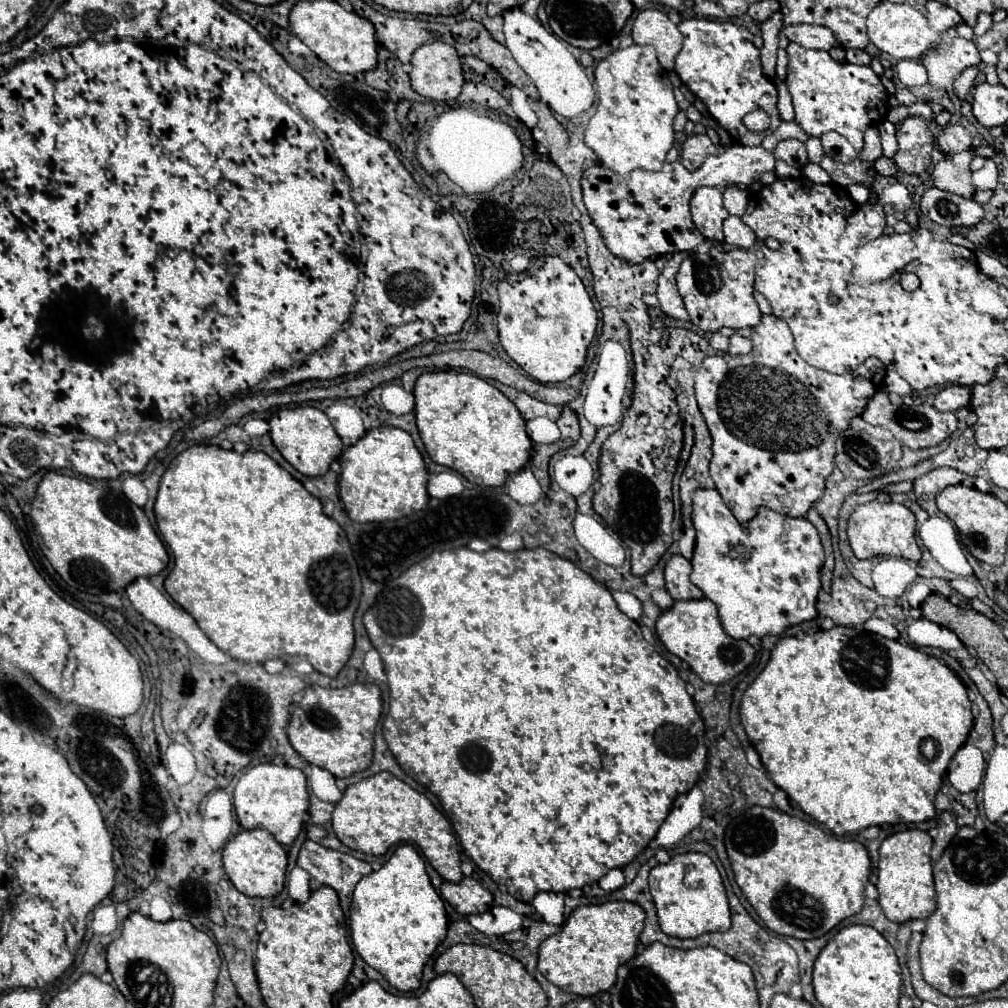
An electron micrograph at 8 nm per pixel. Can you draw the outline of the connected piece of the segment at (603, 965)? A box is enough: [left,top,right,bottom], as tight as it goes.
[538,902,644,996]

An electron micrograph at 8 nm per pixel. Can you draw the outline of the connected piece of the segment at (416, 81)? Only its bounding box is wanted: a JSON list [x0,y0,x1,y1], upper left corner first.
[412,40,464,98]

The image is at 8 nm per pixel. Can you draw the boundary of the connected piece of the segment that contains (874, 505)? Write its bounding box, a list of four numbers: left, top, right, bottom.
[848,502,922,560]

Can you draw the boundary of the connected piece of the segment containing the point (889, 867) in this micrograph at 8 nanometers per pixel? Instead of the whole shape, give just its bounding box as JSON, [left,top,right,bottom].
[878,828,936,922]

